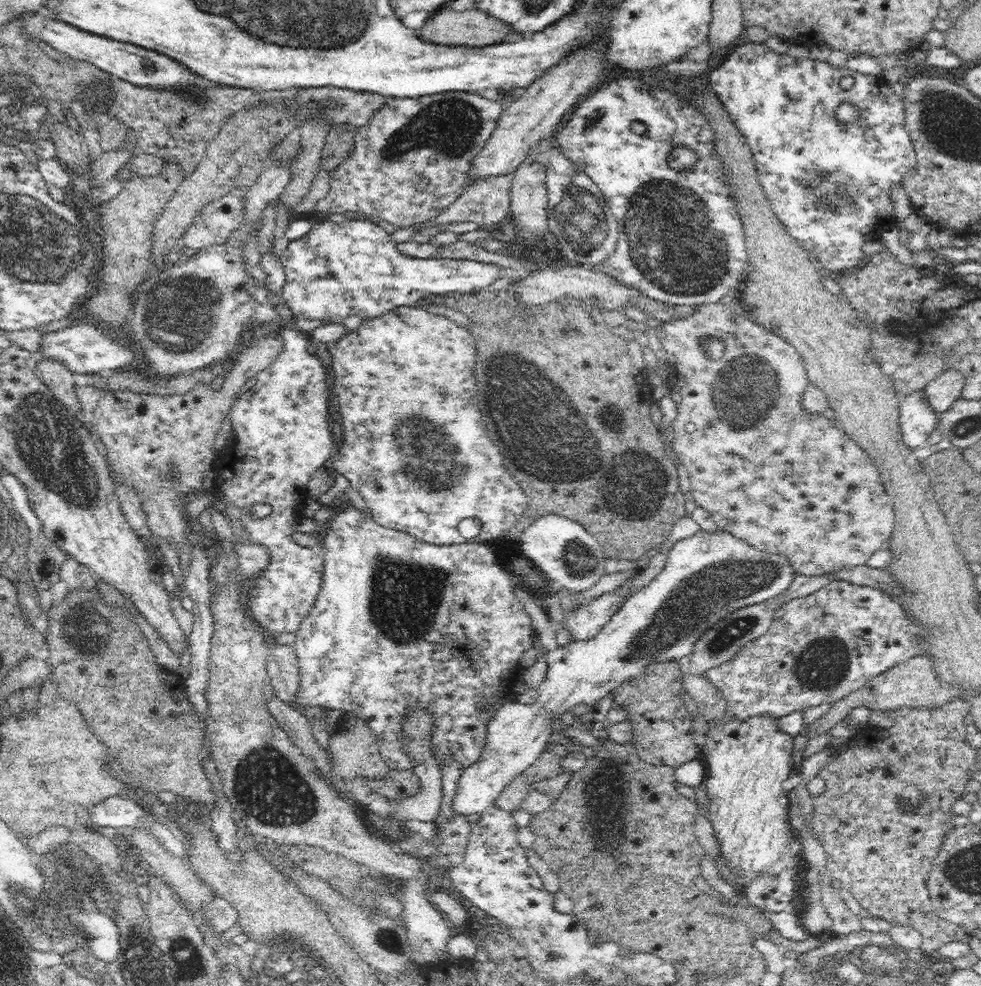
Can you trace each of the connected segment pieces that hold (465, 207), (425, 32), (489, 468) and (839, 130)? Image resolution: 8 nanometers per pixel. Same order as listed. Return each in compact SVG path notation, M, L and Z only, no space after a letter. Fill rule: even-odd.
M513 174L496 175L495 177L484 177L475 180L469 184L458 198L446 210L440 212L436 218L431 221L422 222L415 227L400 228L390 235L397 244L408 241L409 238L427 227L438 227L440 225L449 225L455 222L473 222L480 227L496 228L502 224L504 219L511 215L510 209L510 188L513 180Z
M478 7L462 12L455 11L452 8L441 8L425 20L418 32L420 32L422 39L436 44L482 47L502 43L504 38L512 32L512 29L508 28L504 21L492 17Z
M412 306L389 310L380 316L363 319L361 325L337 340L336 346L328 351L328 362L334 370L333 392L338 395L342 424L344 425L343 444L337 447L331 470L343 474L366 502L367 510L374 520L383 527L390 527L403 533L415 536L421 542L435 545L462 544L468 542L458 533L458 522L464 518L481 521L481 530L474 540L484 543L487 540L501 538L520 520L530 494L518 484L518 480L504 468L500 450L492 444L486 424L482 420L480 408L476 404L476 384L474 384L474 366L477 364L477 346L475 338L469 333L466 325L459 325L451 318L432 314L426 309Z
M748 41L736 47L732 53L729 53L726 60L718 66L716 70L710 72L710 80L708 86L712 87L714 94L720 98L725 110L739 132L746 136L748 147L751 149L757 166L757 177L759 184L763 188L767 199L771 203L771 208L775 216L781 221L781 225L785 226L788 234L794 241L804 247L805 250L813 253L813 256L819 260L819 266L826 268L830 272L835 272L837 275L844 272L852 272L860 266L864 266L868 256L864 254L862 246L870 240L888 238L895 232L898 221L894 215L894 206L892 204L892 186L901 184L908 176L916 170L916 152L910 141L910 134L906 130L906 110L904 102L896 96L890 88L890 83L883 78L868 76L854 70L835 68L830 61L820 61L814 58L796 60L789 53L778 53L768 47L767 43L755 43ZM851 76L856 82L852 84L850 90L840 88L840 80L844 77ZM850 103L858 109L858 119L854 119L849 123L842 123L837 118L837 109L840 104Z

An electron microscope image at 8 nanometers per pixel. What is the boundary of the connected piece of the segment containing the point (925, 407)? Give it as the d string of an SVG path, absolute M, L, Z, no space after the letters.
M915 390L902 397L899 404L899 425L904 442L914 450L926 445L928 436L936 428L938 416L936 411L926 403L924 391Z

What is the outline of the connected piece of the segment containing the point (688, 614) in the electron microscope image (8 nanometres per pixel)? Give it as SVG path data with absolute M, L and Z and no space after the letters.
M718 528L717 531L704 531L700 529L694 536L689 536L684 538L684 540L679 540L678 542L673 543L674 546L670 548L668 552L668 560L664 569L646 586L641 590L638 590L633 595L624 601L619 610L612 616L612 619L602 628L602 631L596 636L586 639L586 640L575 640L569 642L563 647L558 647L555 650L546 652L546 662L548 665L547 673L545 680L540 683L538 686L538 700L534 704L520 704L514 700L508 700L502 707L498 708L494 718L488 722L488 730L486 730L486 742L484 742L484 750L480 754L480 760L477 760L474 764L468 766L463 770L459 781L457 782L457 787L455 788L455 795L453 796L453 812L456 812L459 815L459 818L466 817L469 814L480 814L484 812L488 806L492 806L498 796L502 794L502 790L516 778L516 776L522 774L535 760L538 758L545 750L546 746L550 743L550 736L554 730L554 720L561 720L562 714L572 711L576 706L580 704L585 704L586 706L592 707L597 703L602 701L602 698L609 696L613 691L616 691L626 680L632 680L636 678L644 668L648 665L652 665L654 662L672 662L674 660L680 660L682 656L689 656L692 652L694 644L698 642L698 638L702 634L706 633L709 629L712 629L714 624L720 623L726 616L741 610L746 606L752 604L758 604L758 602L764 602L768 599L775 598L780 594L786 593L789 585L793 582L793 579L798 574L795 569L792 567L791 562L786 556L781 556L780 554L775 554L772 550L767 552L766 550L757 549L751 546L750 543L735 537L732 533L725 531L724 529Z

